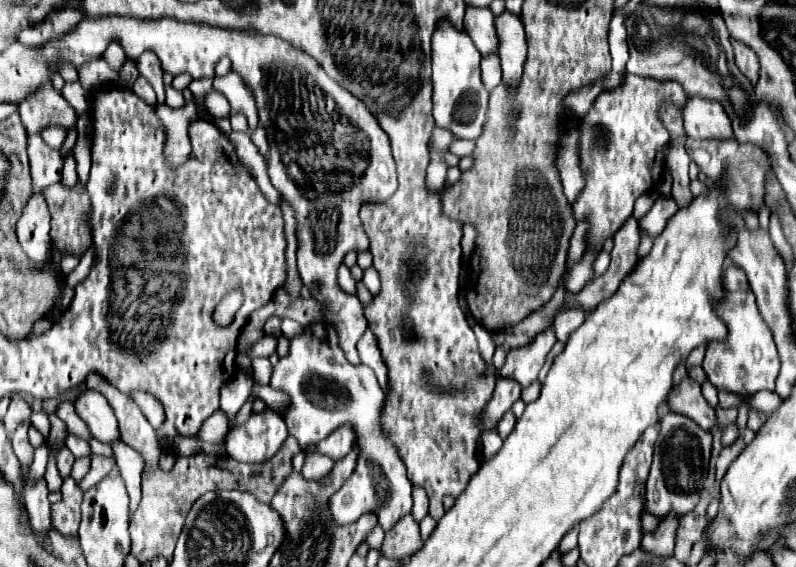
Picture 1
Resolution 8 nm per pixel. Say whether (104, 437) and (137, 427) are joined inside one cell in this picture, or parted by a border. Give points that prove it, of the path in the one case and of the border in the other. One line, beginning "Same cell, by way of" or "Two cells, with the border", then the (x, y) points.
Two cells, with the border (85, 388), (98, 391), (107, 399), (112, 410), (115, 412), (116, 422), (118, 422), (120, 431), (120, 440)

